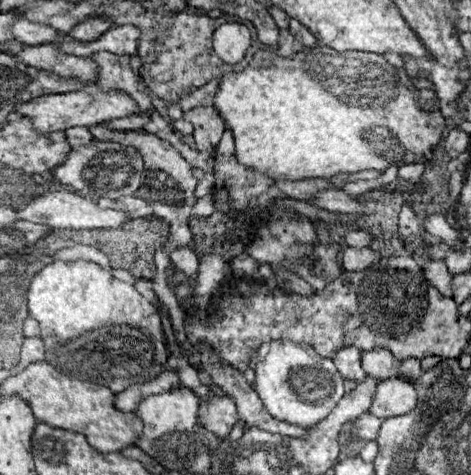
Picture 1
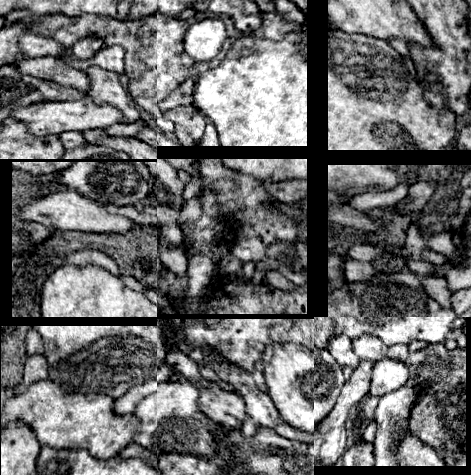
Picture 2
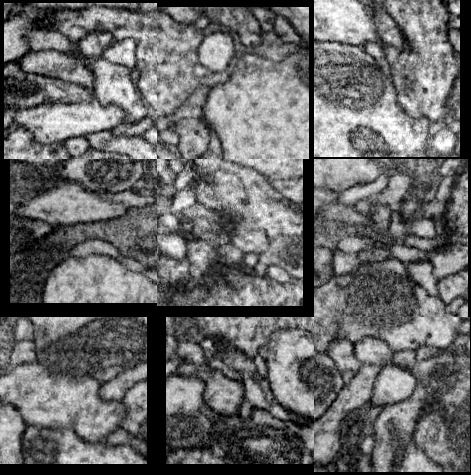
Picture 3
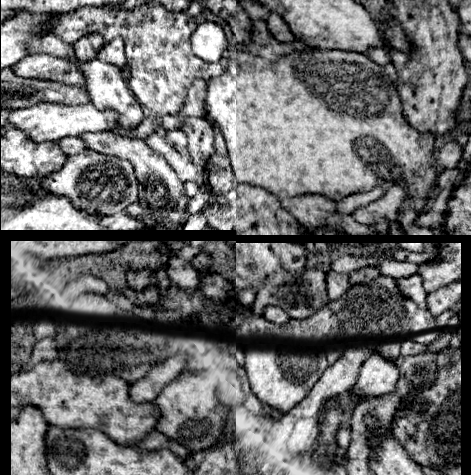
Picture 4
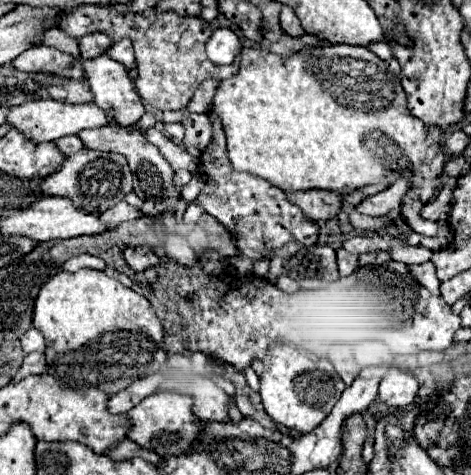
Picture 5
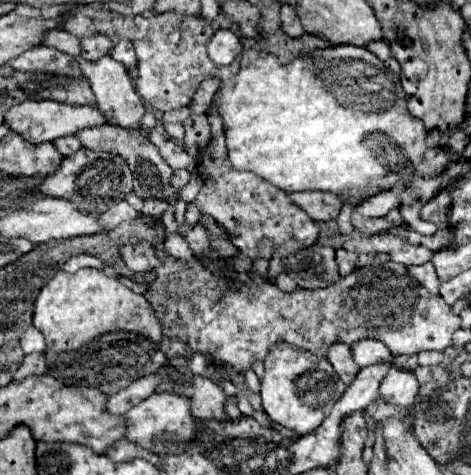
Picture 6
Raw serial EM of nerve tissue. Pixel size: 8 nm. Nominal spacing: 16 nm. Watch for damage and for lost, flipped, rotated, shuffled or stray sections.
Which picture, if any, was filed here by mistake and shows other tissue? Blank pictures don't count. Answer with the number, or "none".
none

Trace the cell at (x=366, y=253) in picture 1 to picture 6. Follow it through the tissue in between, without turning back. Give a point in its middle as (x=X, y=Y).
(x=346, y=262)

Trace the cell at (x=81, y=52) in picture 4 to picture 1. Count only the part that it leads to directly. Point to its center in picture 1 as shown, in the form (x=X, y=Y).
(x=94, y=28)

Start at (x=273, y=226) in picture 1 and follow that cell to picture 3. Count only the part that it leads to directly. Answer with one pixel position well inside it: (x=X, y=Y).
(x=258, y=212)

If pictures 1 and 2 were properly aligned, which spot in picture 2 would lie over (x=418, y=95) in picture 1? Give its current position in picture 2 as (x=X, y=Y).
(x=427, y=89)

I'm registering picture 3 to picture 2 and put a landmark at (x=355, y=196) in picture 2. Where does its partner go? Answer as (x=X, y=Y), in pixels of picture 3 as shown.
(x=343, y=191)

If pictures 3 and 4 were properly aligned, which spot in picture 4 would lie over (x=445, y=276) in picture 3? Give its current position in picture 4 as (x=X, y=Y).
(x=436, y=288)

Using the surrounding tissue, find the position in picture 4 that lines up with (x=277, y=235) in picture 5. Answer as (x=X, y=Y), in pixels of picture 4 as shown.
(x=265, y=259)

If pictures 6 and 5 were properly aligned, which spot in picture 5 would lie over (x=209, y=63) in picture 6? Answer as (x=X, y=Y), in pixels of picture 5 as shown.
(x=209, y=63)

